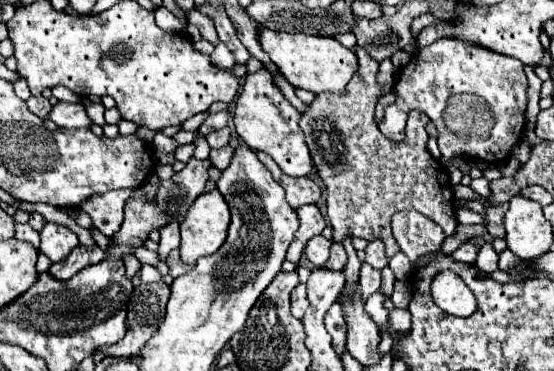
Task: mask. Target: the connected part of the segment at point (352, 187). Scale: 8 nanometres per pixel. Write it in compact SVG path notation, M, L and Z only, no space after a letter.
M356 47L358 57L358 71L350 79L344 93L318 93L308 109L300 117L300 127L306 135L306 143L312 155L312 163L326 187L326 205L328 205L328 221L332 223L332 239L342 243L346 237L362 237L366 241L380 237L384 241L386 256L393 257L400 251L396 239L392 237L390 217L400 209L416 209L428 215L434 223L438 223L446 235L454 235L456 231L456 217L454 217L454 193L450 183L448 169L438 163L430 151L426 149L428 133L426 133L426 115L412 111L408 117L408 133L404 141L392 141L380 133L374 121L374 109L380 97L392 91L392 85L380 85L376 79L380 63L374 61L362 47Z

